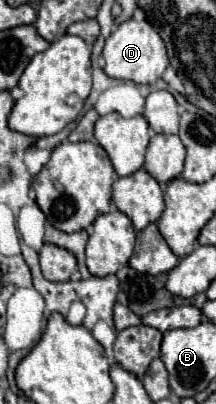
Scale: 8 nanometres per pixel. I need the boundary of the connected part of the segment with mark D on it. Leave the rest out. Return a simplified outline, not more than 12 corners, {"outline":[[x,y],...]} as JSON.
{"outline":[[133,18],[105,40],[103,70],[155,84],[169,64],[155,28]]}

